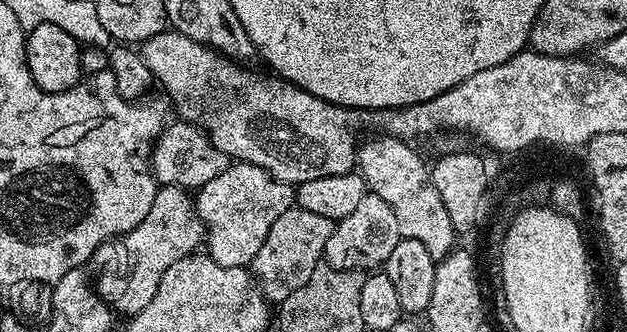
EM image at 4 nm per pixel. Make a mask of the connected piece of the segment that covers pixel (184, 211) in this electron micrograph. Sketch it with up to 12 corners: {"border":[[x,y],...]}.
{"border":[[159,185],[148,216],[96,248],[92,286],[139,314],[203,245],[196,202]]}

